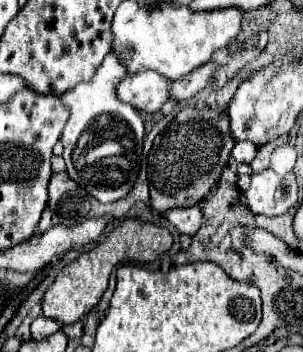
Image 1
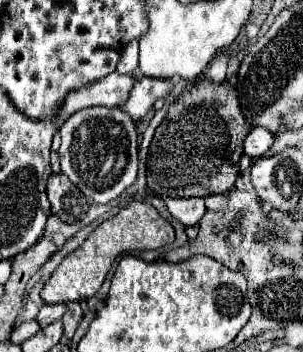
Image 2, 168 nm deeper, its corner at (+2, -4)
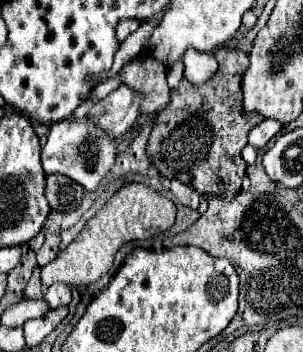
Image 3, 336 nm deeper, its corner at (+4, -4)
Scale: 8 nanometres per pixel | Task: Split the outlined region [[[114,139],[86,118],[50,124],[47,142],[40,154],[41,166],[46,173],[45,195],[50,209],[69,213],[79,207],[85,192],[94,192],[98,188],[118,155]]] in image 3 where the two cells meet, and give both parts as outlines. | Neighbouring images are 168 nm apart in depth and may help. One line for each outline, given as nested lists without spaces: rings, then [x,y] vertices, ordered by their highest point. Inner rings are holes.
[[[79,118],[75,120],[64,120],[50,124],[49,135],[45,147],[41,148],[41,166],[46,175],[61,174],[67,178],[75,180],[76,183],[84,187],[85,192],[94,192],[100,181],[110,173],[111,166],[114,165],[118,151],[114,136],[107,135],[106,131],[97,127],[91,120]]]
[[[61,174],[46,175],[45,195],[50,209],[69,213],[77,209],[84,198],[84,187]]]

